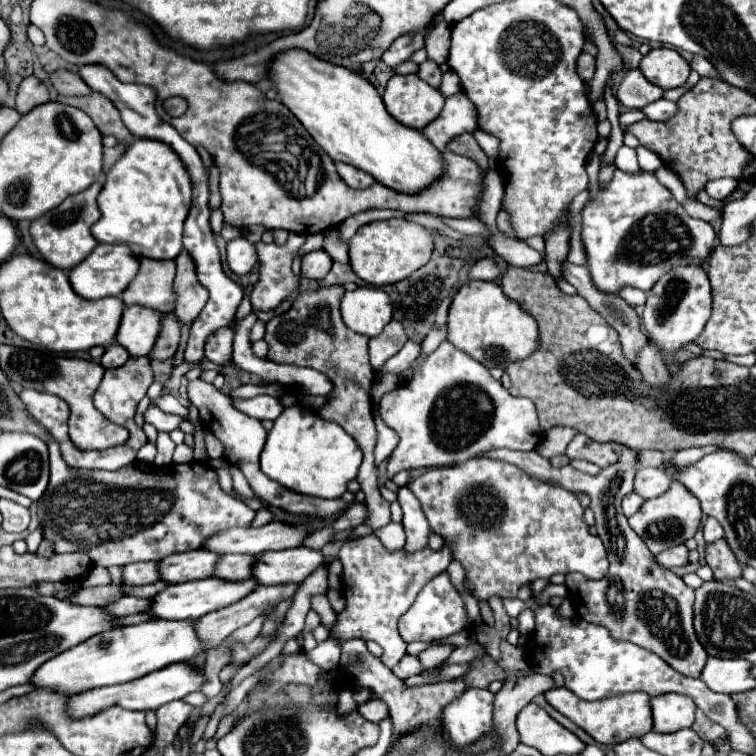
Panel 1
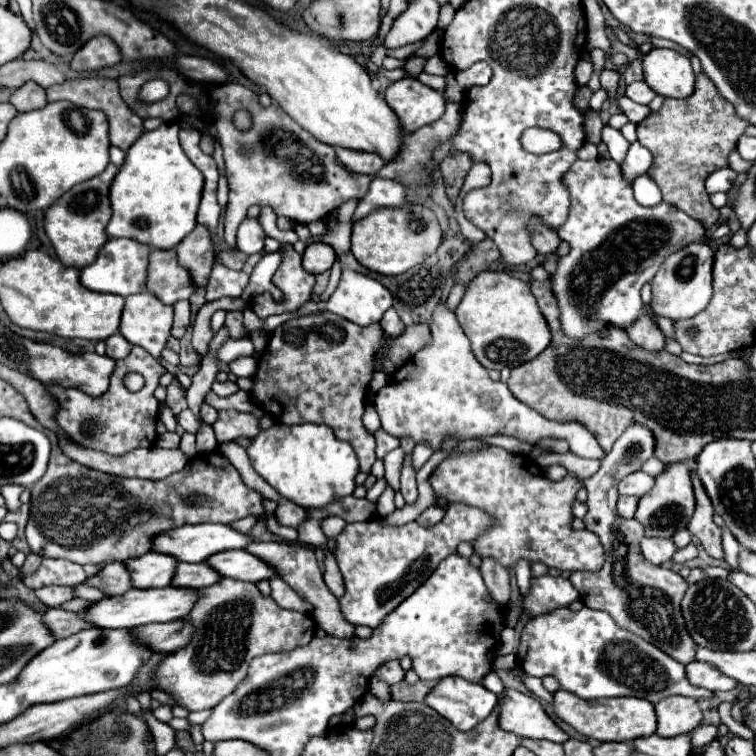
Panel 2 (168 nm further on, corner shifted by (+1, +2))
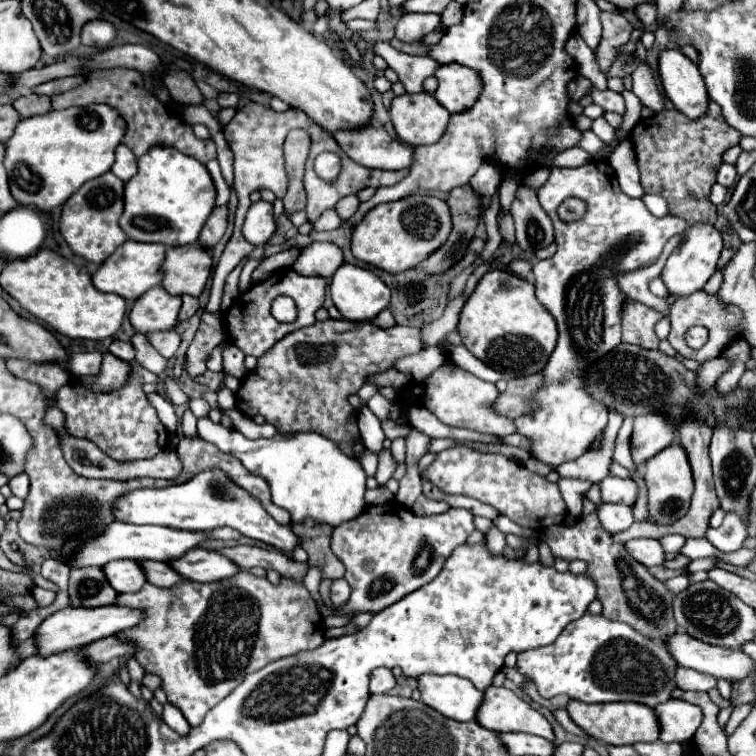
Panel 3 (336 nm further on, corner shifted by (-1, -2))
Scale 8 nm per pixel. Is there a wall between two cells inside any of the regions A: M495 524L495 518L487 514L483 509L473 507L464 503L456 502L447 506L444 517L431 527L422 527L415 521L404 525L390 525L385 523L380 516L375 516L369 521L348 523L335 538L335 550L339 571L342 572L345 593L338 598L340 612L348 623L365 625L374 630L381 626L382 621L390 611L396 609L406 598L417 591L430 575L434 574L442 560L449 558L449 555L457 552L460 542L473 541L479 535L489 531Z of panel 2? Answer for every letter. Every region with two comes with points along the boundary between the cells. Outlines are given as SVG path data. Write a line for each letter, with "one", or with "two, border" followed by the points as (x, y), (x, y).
A: one

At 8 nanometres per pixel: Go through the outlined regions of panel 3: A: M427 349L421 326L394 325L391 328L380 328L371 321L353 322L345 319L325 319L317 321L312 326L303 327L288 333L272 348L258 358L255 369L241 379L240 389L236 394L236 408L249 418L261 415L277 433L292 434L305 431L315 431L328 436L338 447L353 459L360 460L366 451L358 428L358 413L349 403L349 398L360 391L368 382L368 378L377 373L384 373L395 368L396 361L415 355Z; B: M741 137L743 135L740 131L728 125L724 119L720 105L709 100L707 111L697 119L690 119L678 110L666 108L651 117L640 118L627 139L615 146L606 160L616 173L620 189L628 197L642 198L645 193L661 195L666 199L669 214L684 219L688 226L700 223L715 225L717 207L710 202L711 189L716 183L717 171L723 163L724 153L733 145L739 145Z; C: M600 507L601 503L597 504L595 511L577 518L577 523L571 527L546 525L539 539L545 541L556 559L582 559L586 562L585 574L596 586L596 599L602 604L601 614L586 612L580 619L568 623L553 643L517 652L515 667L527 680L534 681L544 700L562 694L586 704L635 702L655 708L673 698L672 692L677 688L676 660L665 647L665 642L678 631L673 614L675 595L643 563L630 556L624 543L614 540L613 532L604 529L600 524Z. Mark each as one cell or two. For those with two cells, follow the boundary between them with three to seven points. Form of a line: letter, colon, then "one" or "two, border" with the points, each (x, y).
A: one
B: two, border (628, 137), (634, 148), (636, 163), (639, 169), (639, 180), (645, 192)
C: two, border (600, 614), (607, 618), (623, 621), (645, 636), (664, 644)

